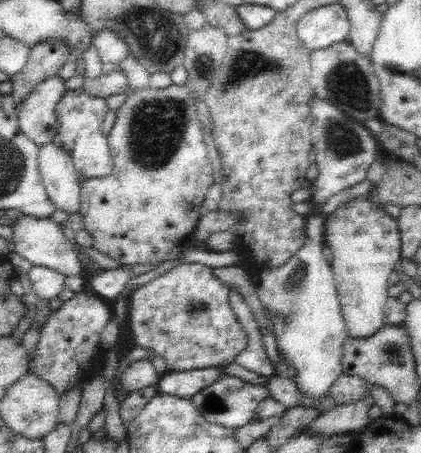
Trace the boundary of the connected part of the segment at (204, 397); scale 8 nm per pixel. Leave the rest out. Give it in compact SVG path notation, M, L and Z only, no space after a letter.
M227 374L222 376L222 378L218 378L214 384L210 384L210 386L203 388L200 392L196 392L189 400L200 411L200 415L204 417L204 420L212 424L221 424L226 429L235 429L239 426L244 426L250 421L260 402L269 397L271 397L271 394L267 387L252 384Z

